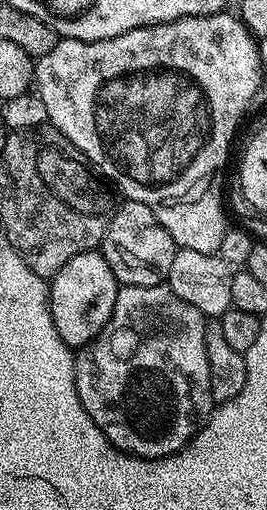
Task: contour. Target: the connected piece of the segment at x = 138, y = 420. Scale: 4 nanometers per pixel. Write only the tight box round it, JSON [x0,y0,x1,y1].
[74,285,216,459]

